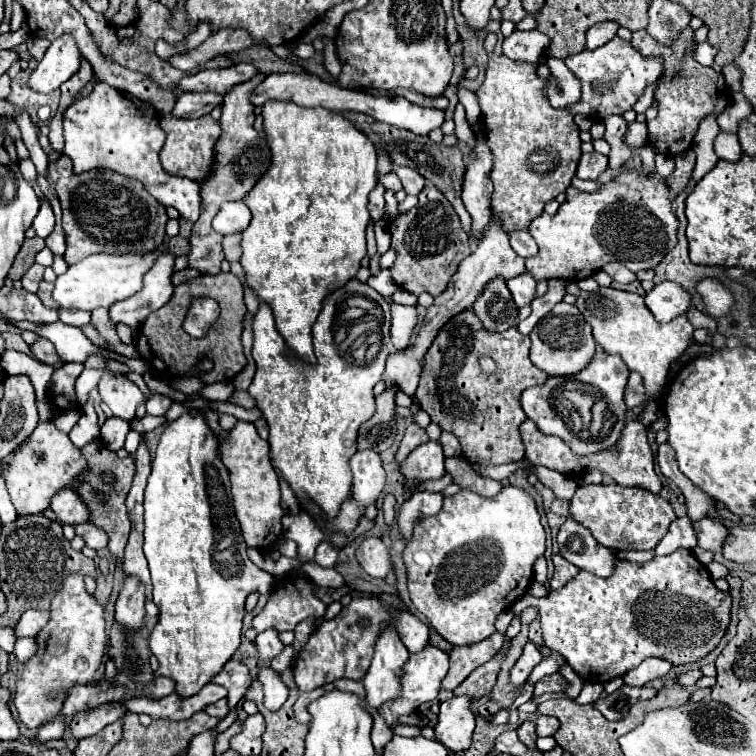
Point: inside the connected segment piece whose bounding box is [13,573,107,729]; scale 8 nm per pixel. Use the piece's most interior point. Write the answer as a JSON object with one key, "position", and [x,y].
{"position":[70,648]}

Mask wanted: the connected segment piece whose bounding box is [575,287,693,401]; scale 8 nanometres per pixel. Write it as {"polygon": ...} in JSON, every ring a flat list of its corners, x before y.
{"polygon":[[601,287,593,293,581,291,575,305,583,313,585,321,593,327,593,337,605,349,605,353,621,355,631,371,641,373,647,401,659,401,671,361,681,357,693,337,693,325,687,321,687,315,677,315,669,323,659,323,655,321,642,296,609,287]]}

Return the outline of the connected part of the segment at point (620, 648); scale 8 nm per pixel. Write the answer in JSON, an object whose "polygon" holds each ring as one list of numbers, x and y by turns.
{"polygon":[[677,549,665,557,655,555,647,563,617,559,611,577,597,577,589,571,579,571,561,589,551,589,547,597,537,598,525,593,511,610,519,616,532,605,539,609,545,645,551,651,557,651,581,679,607,683,631,671,649,657,661,657,673,665,685,665,703,659,717,647,727,631,731,597,713,585,707,567,701,565,689,549]]}

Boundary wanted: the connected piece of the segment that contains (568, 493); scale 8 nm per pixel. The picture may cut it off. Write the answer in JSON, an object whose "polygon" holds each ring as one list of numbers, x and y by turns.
{"polygon":[[531,467,531,471,535,471,539,481,545,487,549,487,555,493,555,497,559,497,559,499,567,499,569,501,575,495,577,487,579,487,579,483,575,479,565,477,565,475,557,473,557,471,551,471,547,467]]}

